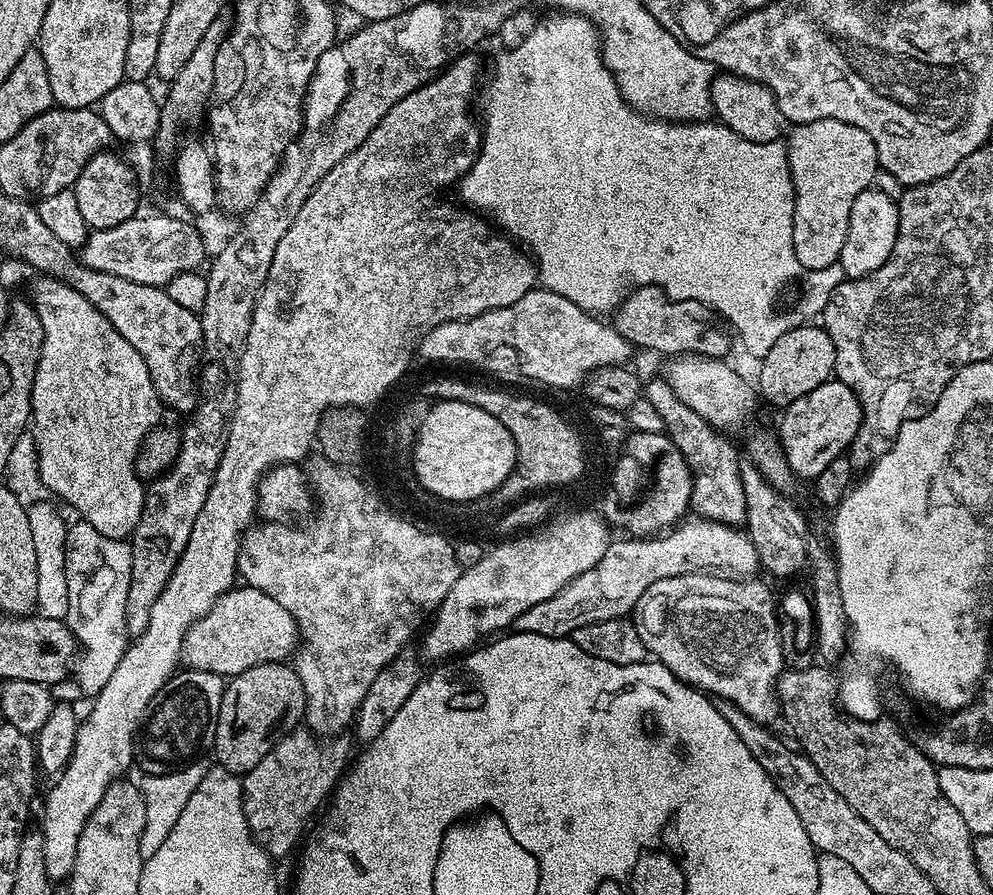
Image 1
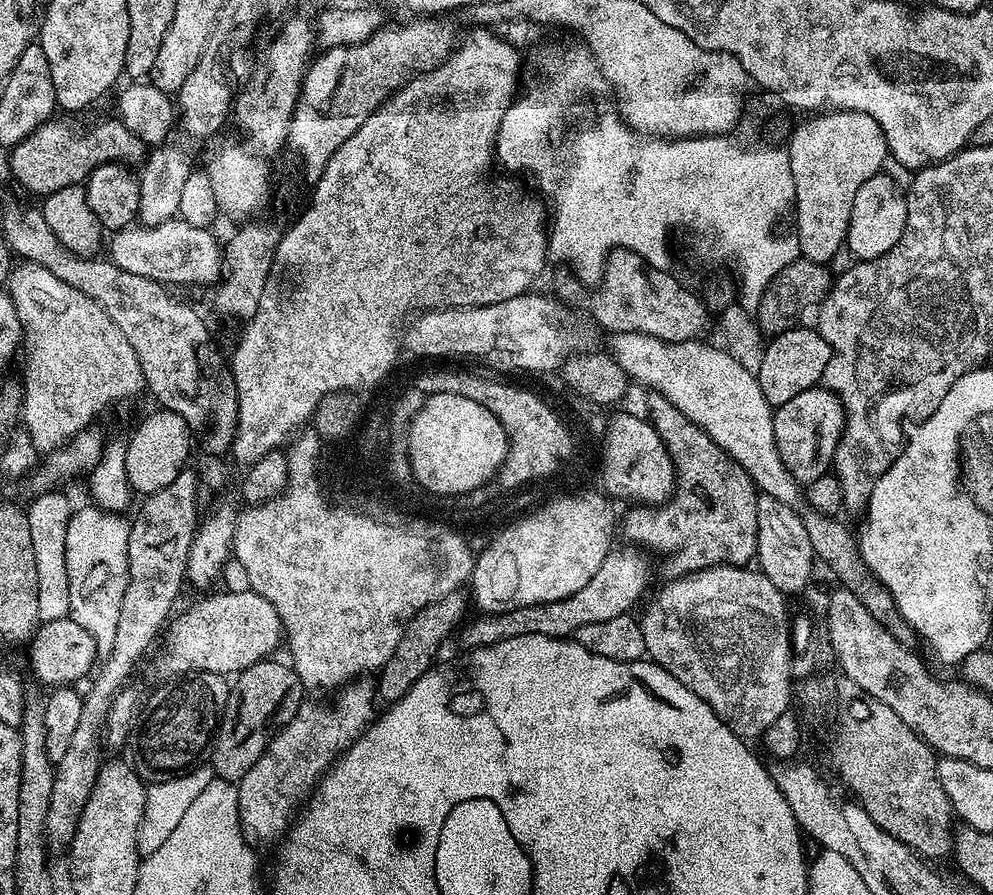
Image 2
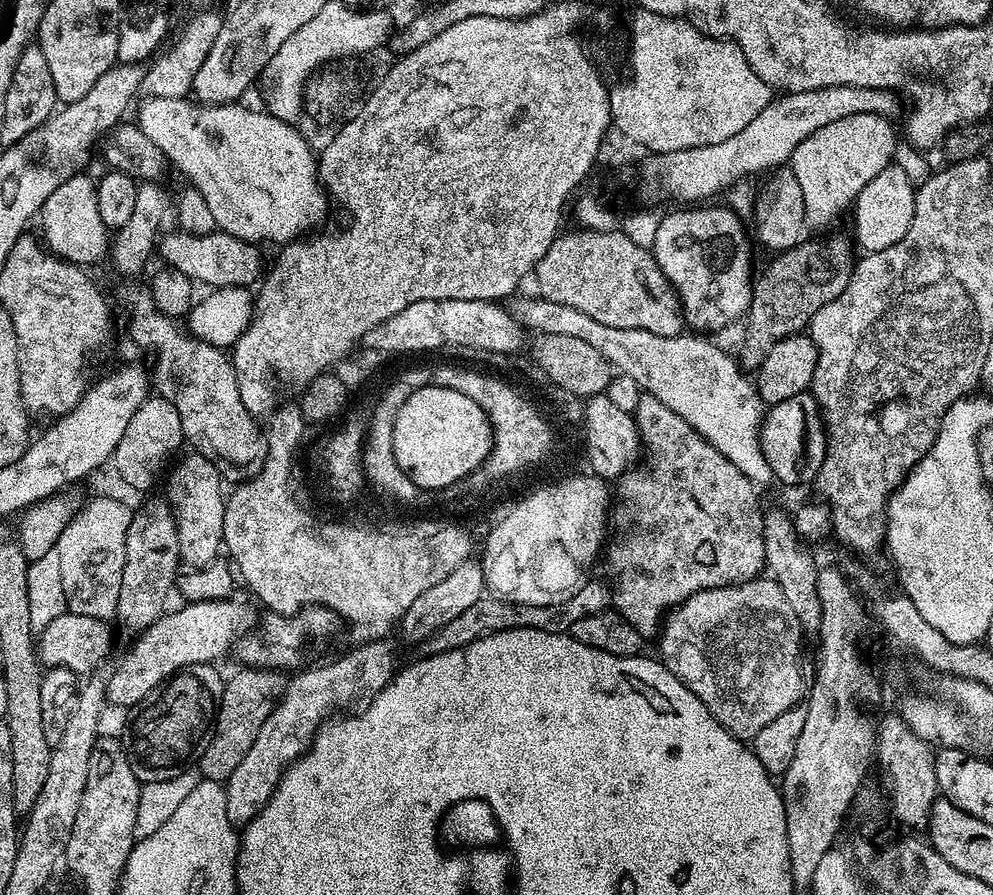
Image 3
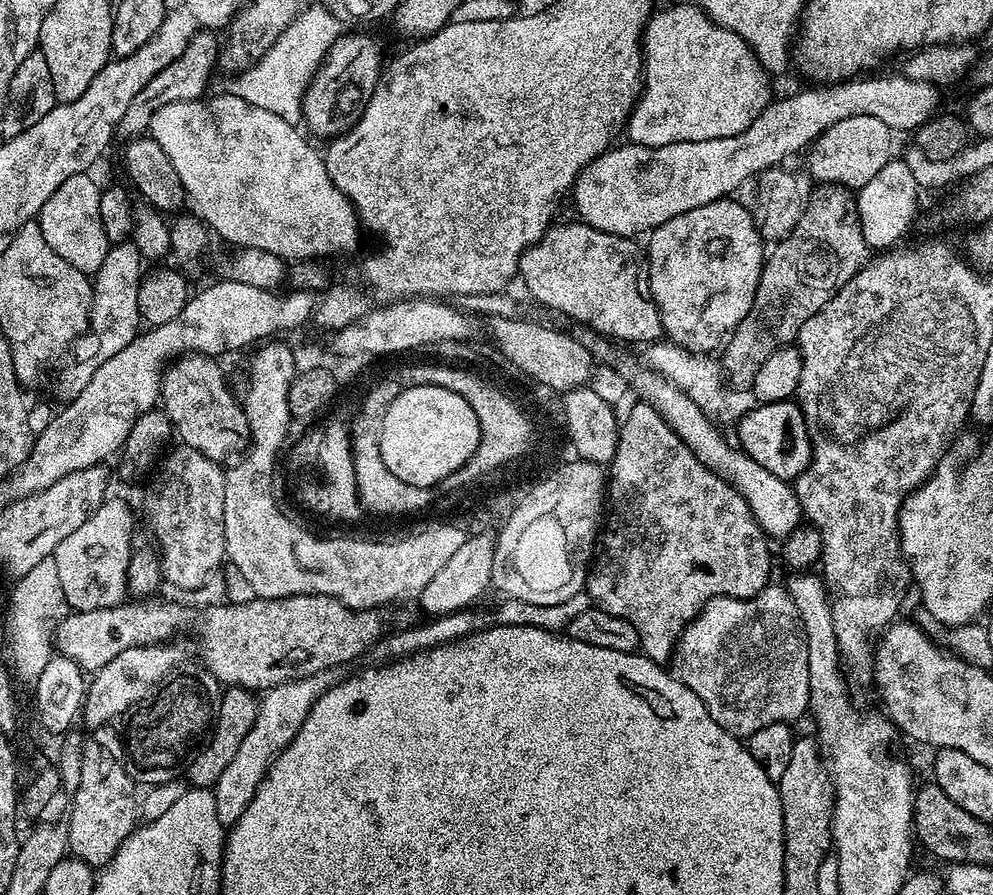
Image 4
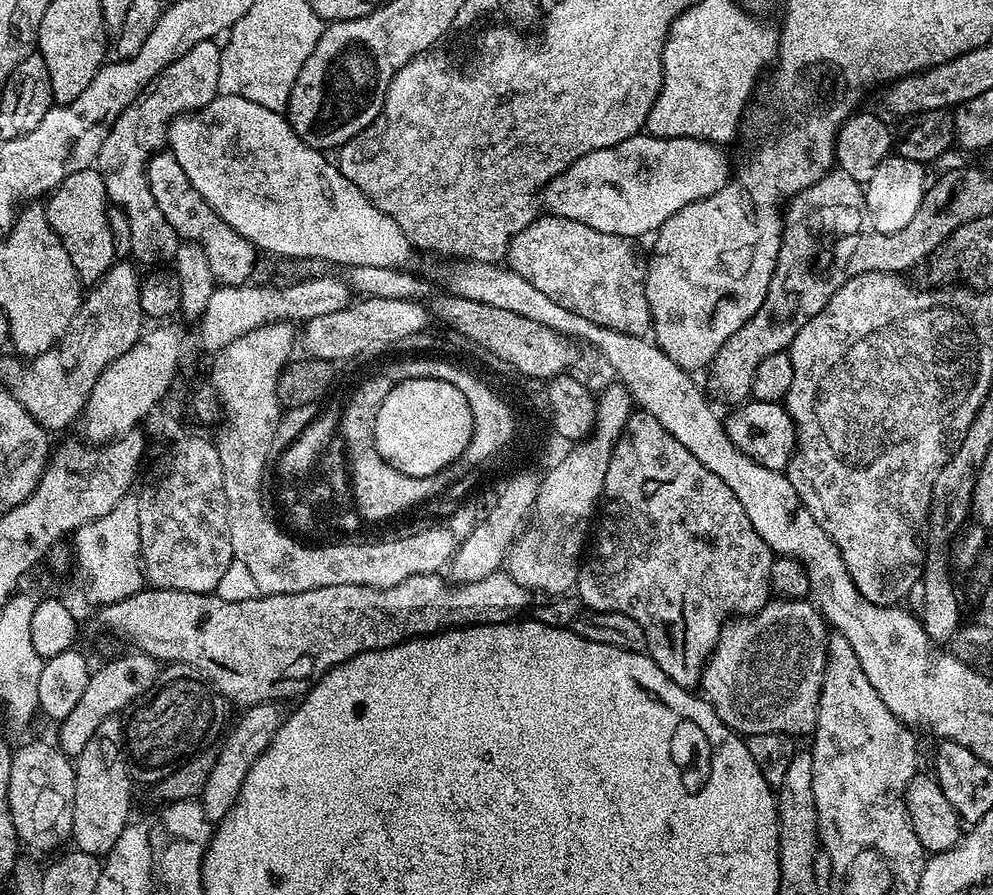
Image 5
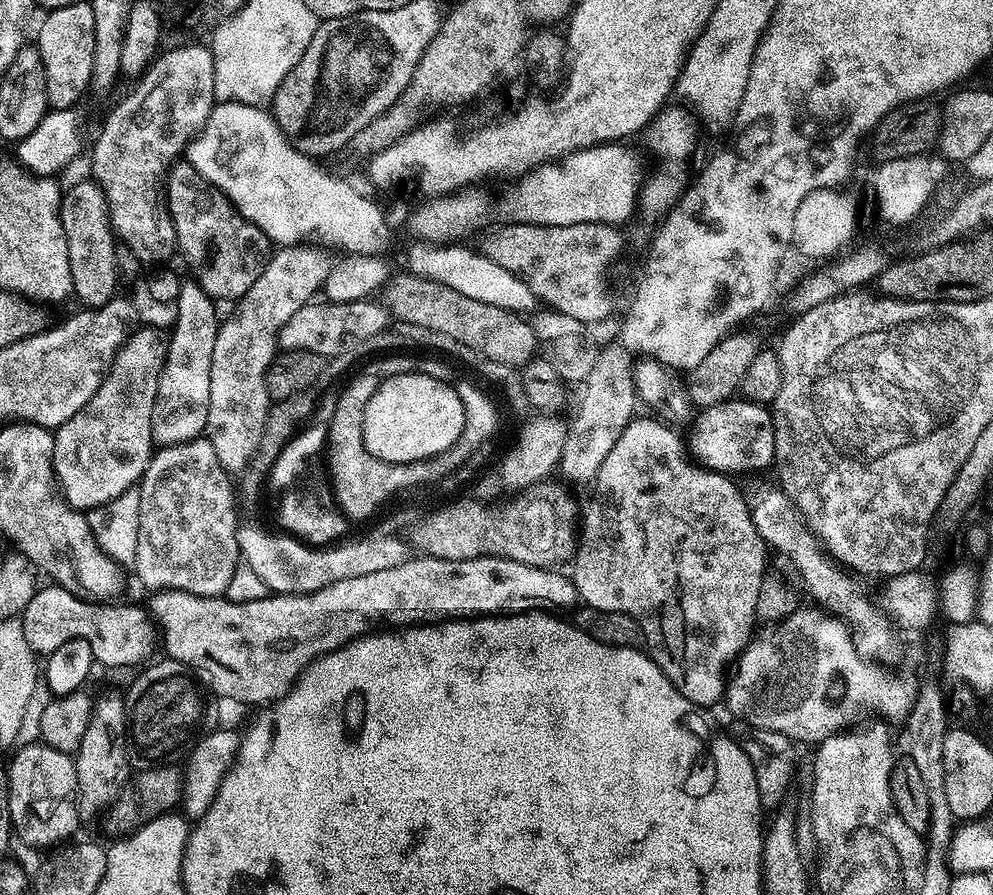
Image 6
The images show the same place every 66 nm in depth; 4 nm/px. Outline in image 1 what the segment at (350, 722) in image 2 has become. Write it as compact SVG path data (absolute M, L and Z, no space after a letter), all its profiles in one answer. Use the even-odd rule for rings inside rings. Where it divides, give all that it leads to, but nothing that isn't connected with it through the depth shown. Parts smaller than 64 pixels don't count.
M308 730L281 735L266 758L262 758L254 770L243 773L246 822L250 826L252 837L267 850L269 856L279 858L290 855L292 847L301 843L300 835L303 834L308 819L315 814L316 807L320 803L323 805L326 798L333 795L349 763L348 751L351 750L353 741L348 741L346 737L347 735L341 734L321 743Z

